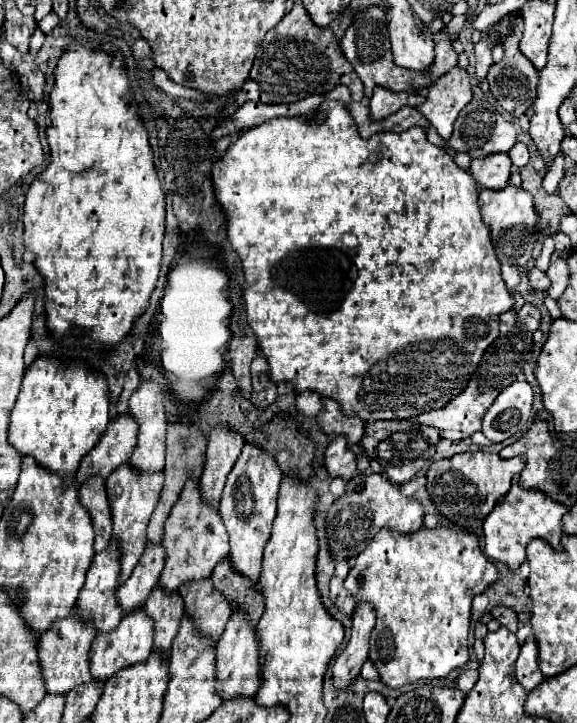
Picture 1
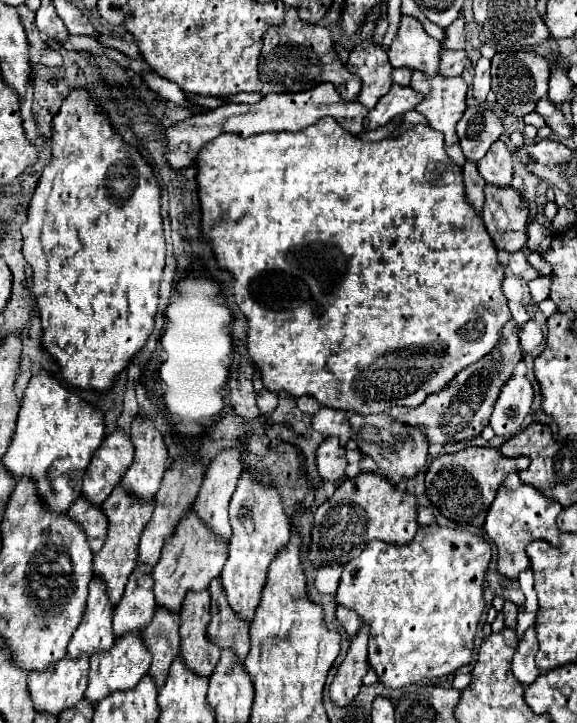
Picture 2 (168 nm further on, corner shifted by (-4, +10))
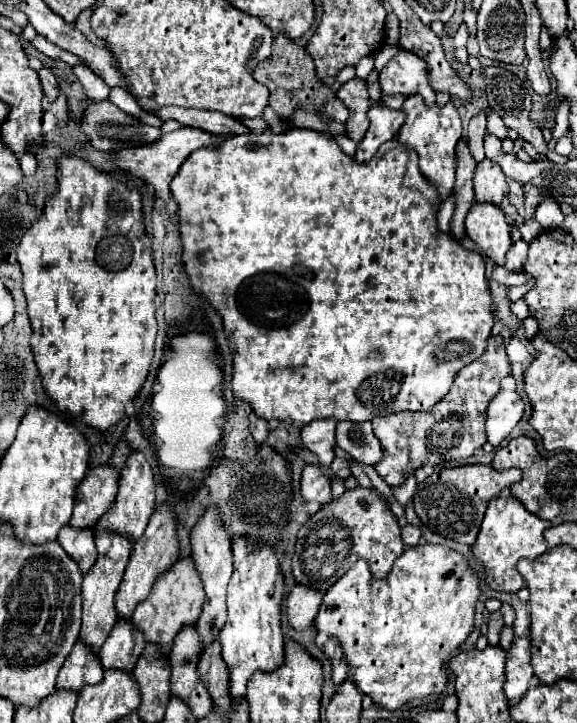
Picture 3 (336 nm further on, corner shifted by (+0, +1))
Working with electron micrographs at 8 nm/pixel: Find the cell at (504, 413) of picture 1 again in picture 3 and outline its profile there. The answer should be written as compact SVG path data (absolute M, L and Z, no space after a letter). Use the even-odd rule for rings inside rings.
M502 389L486 409L486 437L498 447L524 415L524 403L516 389Z

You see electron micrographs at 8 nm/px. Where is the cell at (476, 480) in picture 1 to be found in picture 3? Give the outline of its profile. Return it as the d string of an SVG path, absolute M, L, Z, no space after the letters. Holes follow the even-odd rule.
M464 465L454 469L442 469L424 481L424 485L416 491L412 501L416 515L428 529L462 545L474 545L488 501L492 497L498 497L502 489L512 487L520 479L520 469L494 471L490 465Z

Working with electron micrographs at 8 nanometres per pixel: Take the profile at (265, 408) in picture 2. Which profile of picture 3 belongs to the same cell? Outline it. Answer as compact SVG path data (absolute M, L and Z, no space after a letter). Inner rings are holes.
M250 413L250 433L252 433L256 445L262 445L268 437L268 421L264 421L264 419L256 417L254 413Z

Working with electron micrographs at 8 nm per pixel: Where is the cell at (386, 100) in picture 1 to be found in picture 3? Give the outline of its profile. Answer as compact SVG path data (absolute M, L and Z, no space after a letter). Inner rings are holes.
M372 107L368 111L370 127L368 127L364 139L358 143L354 159L358 163L368 163L382 143L386 143L398 135L398 127L402 127L404 117L406 117L404 111L392 111L388 107Z

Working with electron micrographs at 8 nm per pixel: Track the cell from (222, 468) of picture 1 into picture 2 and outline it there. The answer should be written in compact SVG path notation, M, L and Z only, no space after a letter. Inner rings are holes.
M220 452L206 470L204 484L194 502L196 514L222 538L230 538L228 502L242 472L238 452Z

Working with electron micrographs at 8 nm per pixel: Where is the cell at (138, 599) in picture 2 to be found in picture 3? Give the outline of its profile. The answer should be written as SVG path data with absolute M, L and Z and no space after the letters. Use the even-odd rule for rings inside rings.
M120 621L110 631L98 657L104 669L120 669L132 673L138 657L142 655L146 641L130 621Z

